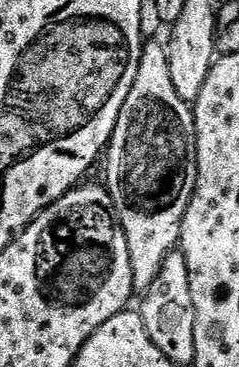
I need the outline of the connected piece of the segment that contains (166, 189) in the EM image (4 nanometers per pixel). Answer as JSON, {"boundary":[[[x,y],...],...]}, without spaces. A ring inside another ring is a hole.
{"boundary":[[[151,40],[144,45],[133,88],[129,88],[129,96],[125,96],[125,104],[117,116],[111,141],[107,144],[105,162],[106,158],[105,188],[111,193],[115,214],[129,244],[129,260],[133,268],[136,291],[145,292],[149,284],[157,280],[157,272],[161,272],[165,256],[169,256],[172,250],[179,246],[181,224],[185,220],[185,212],[189,208],[197,184],[195,111],[192,103],[181,100],[181,96],[177,96],[177,88],[173,88],[173,76],[169,76],[167,47],[162,41]]]}

